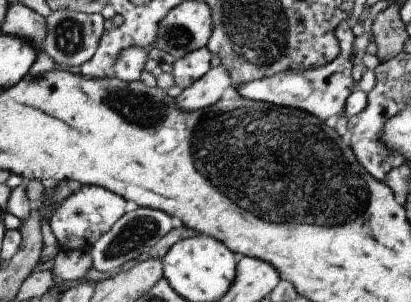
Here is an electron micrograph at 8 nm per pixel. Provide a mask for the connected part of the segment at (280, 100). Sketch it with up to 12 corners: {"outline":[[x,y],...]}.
{"outline":[[354,31],[327,66],[286,70],[239,87],[238,95],[298,108],[326,121],[346,113],[354,83]]}

